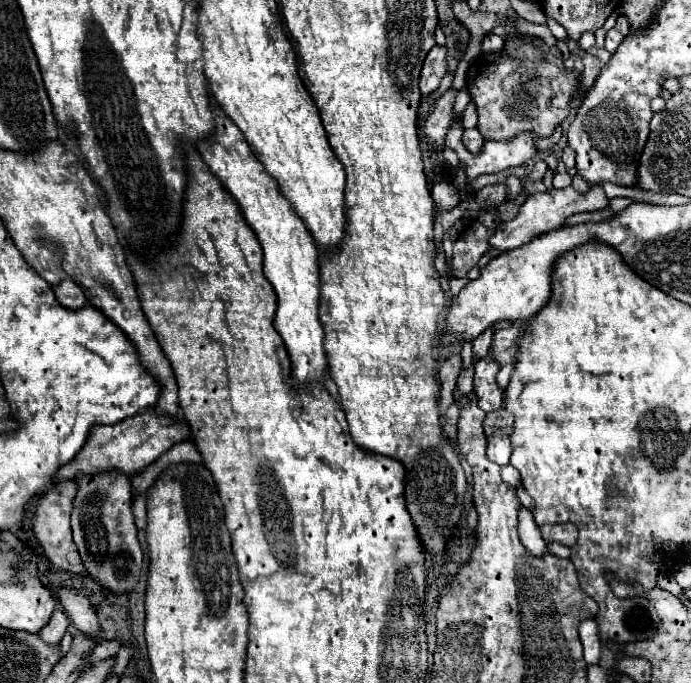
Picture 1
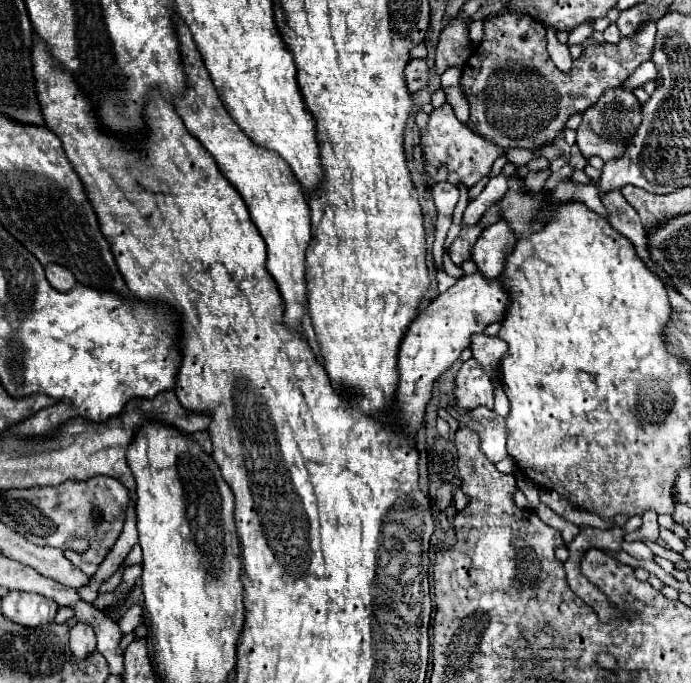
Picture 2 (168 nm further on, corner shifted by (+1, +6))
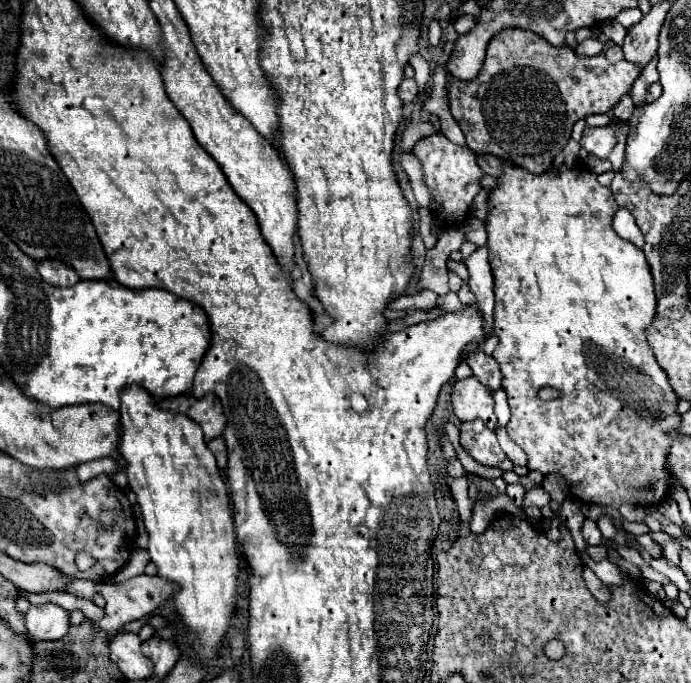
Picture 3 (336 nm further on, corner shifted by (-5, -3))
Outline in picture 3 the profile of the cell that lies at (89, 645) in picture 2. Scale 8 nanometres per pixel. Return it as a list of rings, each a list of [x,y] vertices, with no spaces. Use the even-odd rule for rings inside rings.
[[[138,575],[138,577],[124,581],[124,583],[94,583],[94,581],[86,581],[86,579],[70,579],[68,581],[68,593],[76,595],[76,597],[92,599],[96,593],[100,593],[106,599],[104,617],[100,621],[96,621],[94,627],[98,631],[108,633],[108,635],[114,631],[120,631],[130,621],[150,615],[156,607],[160,607],[172,595],[172,591],[176,591],[176,587],[172,583],[168,583],[162,577],[148,577],[148,575]]]

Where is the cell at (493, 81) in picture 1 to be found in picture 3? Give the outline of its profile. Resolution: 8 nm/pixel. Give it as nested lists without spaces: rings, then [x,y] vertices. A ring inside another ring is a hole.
[[[504,29],[490,41],[486,61],[476,79],[448,79],[450,111],[464,131],[466,145],[474,153],[490,153],[508,163],[524,167],[534,175],[544,175],[552,167],[552,159],[568,143],[572,125],[592,113],[610,111],[620,101],[620,97],[632,89],[632,83],[640,73],[642,67],[636,67],[636,63],[628,63],[626,59],[610,63],[604,53],[594,57],[580,57],[568,45],[552,47],[546,39],[532,31]]]

